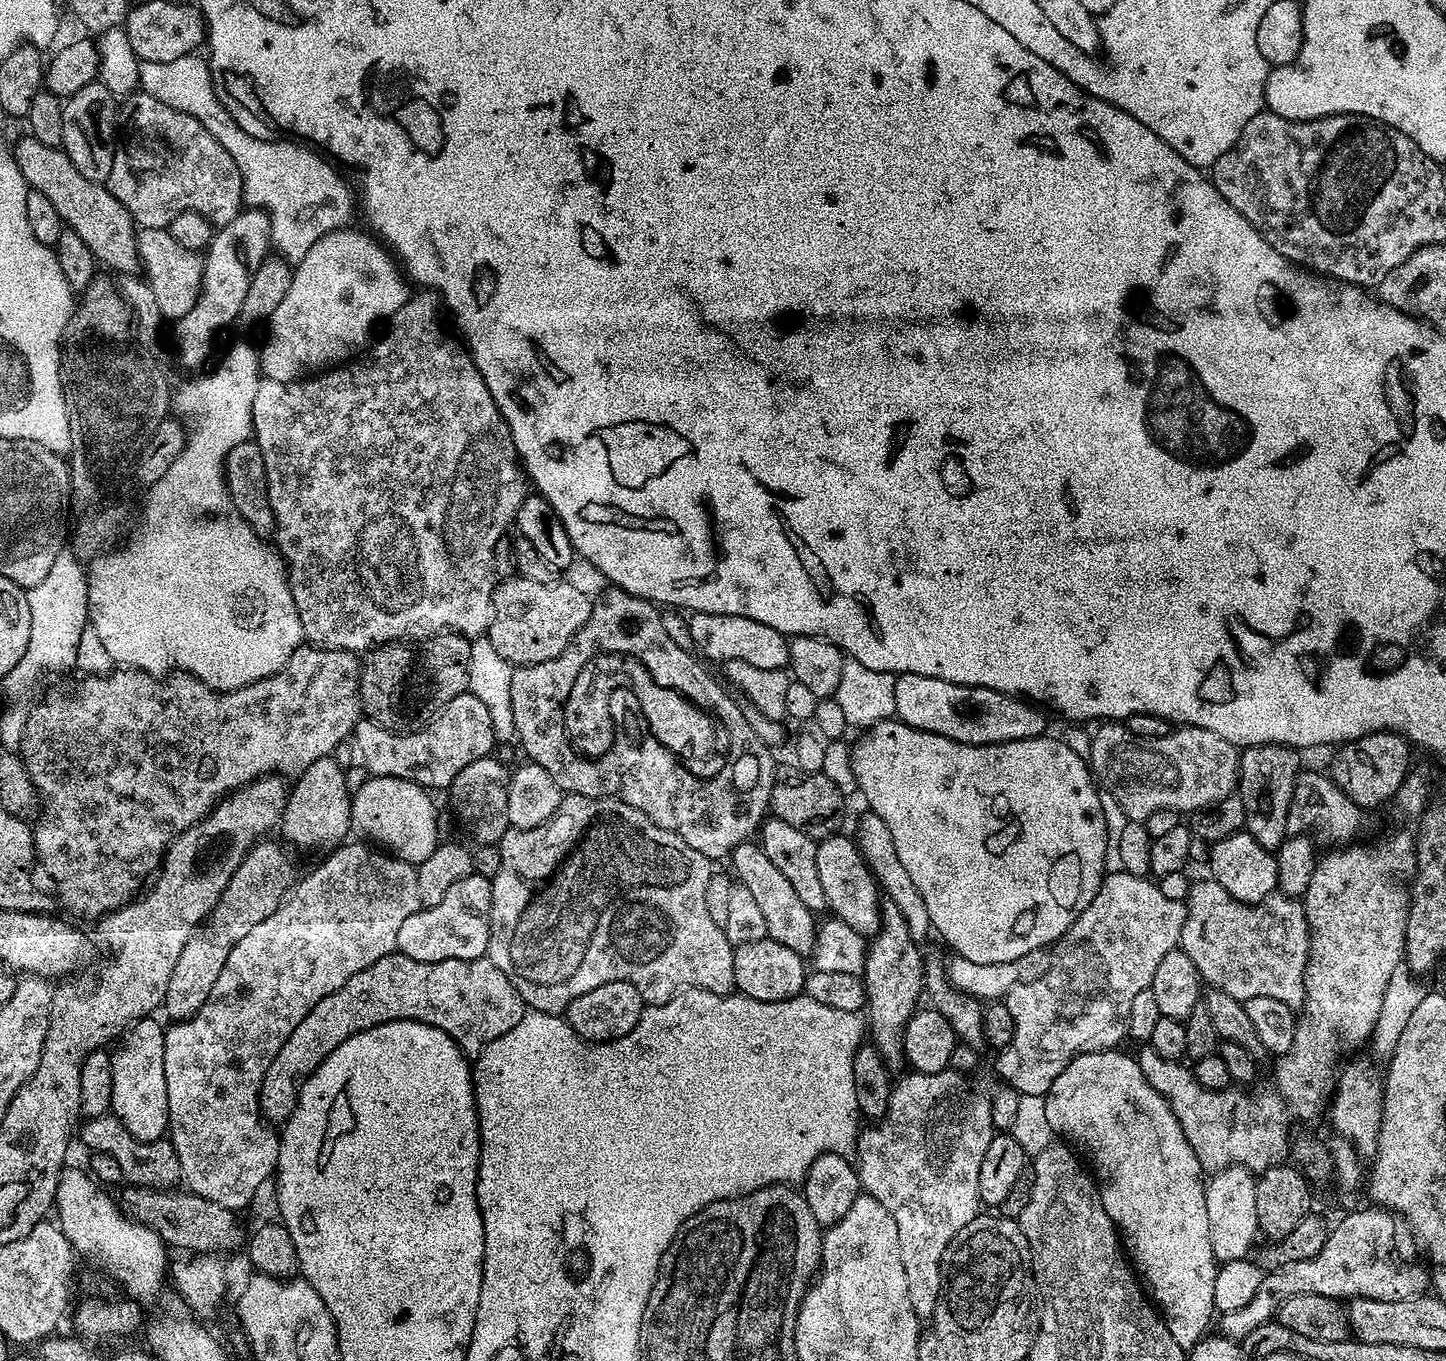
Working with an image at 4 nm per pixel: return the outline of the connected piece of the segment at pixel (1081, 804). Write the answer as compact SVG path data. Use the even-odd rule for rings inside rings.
M895 718L878 722L861 736L864 737L857 744L851 745L852 768L859 795L864 795L871 812L878 814L878 818L886 822L890 838L894 838L894 850L898 850L898 858L906 869L906 874L910 874L914 886L918 886L922 902L926 902L935 935L940 935L952 947L951 951L955 955L983 964L1014 962L1014 958L1022 958L1022 954L1055 945L1056 941L1064 937L1066 930L1074 926L1080 912L1086 910L1090 902L1094 902L1094 894L1098 894L1100 883L1106 875L1106 818L1098 785L1085 757L1077 749L1066 746L1063 739L1056 737L1055 740L1051 734L1045 734L1001 744L963 744L945 736L912 728Z

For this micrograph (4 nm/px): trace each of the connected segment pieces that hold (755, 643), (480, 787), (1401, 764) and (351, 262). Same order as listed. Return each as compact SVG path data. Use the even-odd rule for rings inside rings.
M694 612L687 617L688 633L692 639L692 648L705 661L737 660L750 662L761 670L778 670L788 668L789 637L783 636L774 626L754 622L754 618L735 616L734 614L706 614Z
M484 757L477 762L460 770L454 778L454 782L448 787L448 794L452 802L452 808L460 820L463 830L475 841L477 845L497 845L503 838L508 823L509 796L508 783L511 773L497 757Z
M1375 732L1357 740L1350 740L1335 749L1330 775L1334 783L1361 809L1376 808L1395 797L1408 775L1412 764L1412 752L1405 737L1395 732Z
M352 226L338 228L318 238L318 242L310 246L306 258L295 265L290 290L286 290L286 298L282 298L278 310L274 310L272 319L267 321L268 345L258 352L258 368L263 379L274 382L306 380L313 374L351 361L369 343L372 327L379 320L387 321L409 300L410 284L396 257L375 235L364 232L355 232Z

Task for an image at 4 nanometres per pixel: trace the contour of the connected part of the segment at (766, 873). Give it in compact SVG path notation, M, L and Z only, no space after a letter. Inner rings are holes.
M745 842L737 846L731 854L730 863L735 879L742 886L746 886L746 890L750 890L750 895L754 897L759 907L766 921L768 939L782 942L782 946L794 950L802 957L807 957L816 941L818 920L798 899L798 893L794 891L794 886L790 886L790 881L782 875L782 870L778 870L778 866L774 866L774 862L766 858L763 847L756 842Z

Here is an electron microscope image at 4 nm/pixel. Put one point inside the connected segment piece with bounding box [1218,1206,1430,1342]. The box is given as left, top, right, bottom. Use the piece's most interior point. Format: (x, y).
(1365, 1257)

